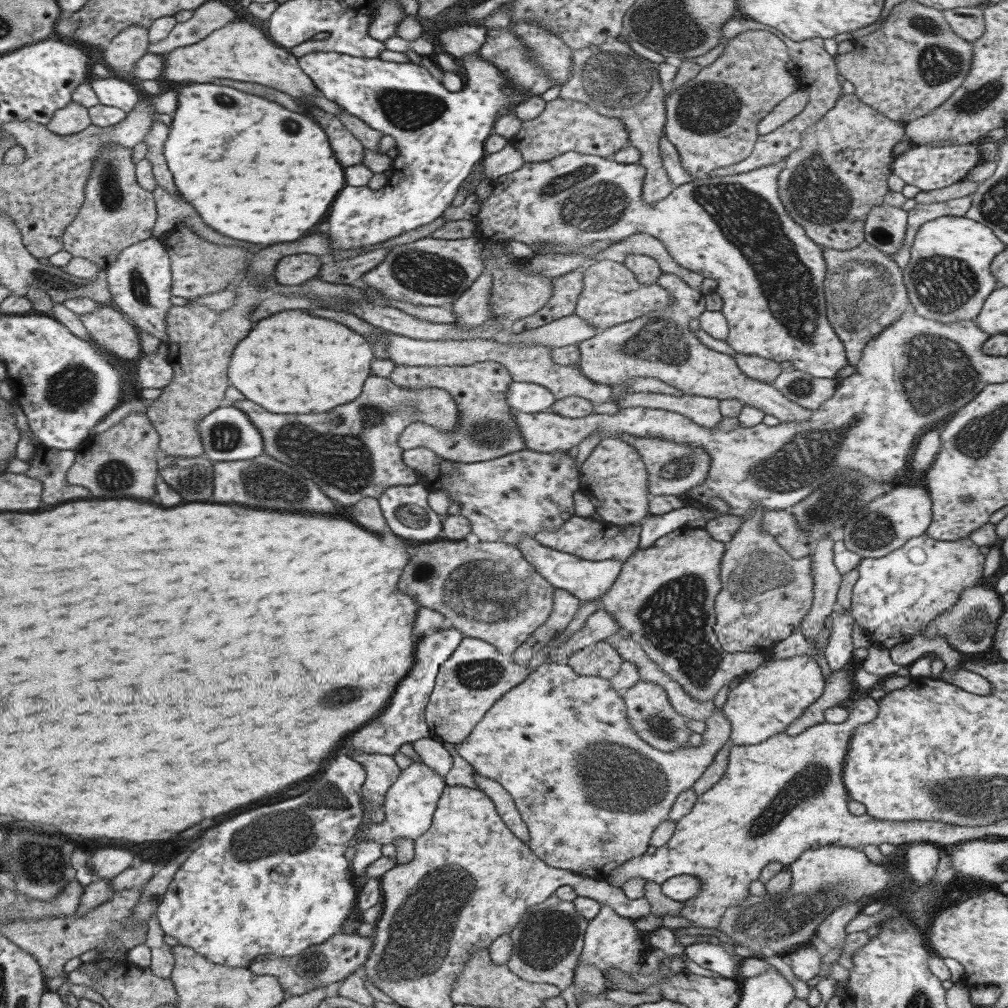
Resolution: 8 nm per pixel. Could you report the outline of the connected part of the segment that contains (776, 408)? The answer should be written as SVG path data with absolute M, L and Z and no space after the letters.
M666 272L659 273L656 284L669 293L667 308L607 327L577 344L580 356L577 367L589 380L612 386L627 379L651 377L690 395L717 400L735 398L783 423L804 421L811 416L811 411L787 400L773 385L745 376L729 355L715 352L697 340L688 324L705 311L704 295L699 290Z

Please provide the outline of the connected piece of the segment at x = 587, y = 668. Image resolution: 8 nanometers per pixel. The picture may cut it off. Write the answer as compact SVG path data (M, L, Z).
M599 641L573 651L564 663L579 676L598 676L610 679L619 671L622 661L614 648L604 641Z

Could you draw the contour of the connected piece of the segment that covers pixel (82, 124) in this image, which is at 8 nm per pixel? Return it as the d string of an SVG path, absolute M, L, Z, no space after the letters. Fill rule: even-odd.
M70 100L63 108L53 112L44 126L56 136L66 136L81 132L89 124L87 108Z

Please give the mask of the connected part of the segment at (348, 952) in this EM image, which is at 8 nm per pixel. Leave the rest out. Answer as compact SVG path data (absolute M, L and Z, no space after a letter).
M341 932L321 944L305 948L304 951L295 956L267 956L259 962L252 962L248 970L258 976L269 975L277 978L286 995L298 996L309 990L314 990L314 988L329 985L332 982L341 982L354 971L360 972L367 956L369 956L371 944L373 944L371 937L361 937L355 933L345 934Z

